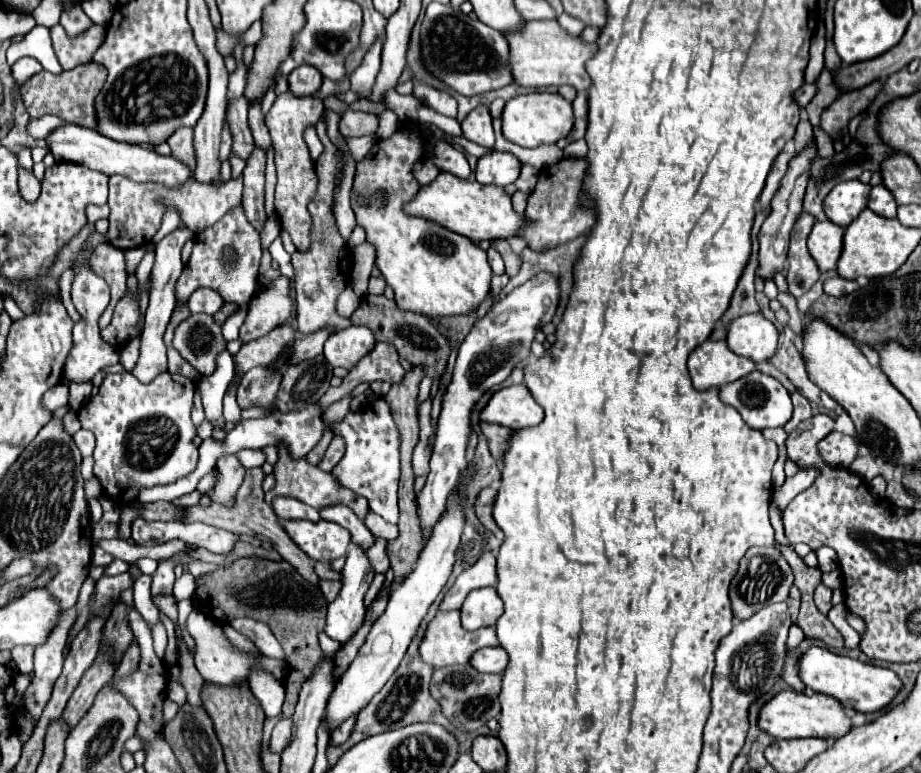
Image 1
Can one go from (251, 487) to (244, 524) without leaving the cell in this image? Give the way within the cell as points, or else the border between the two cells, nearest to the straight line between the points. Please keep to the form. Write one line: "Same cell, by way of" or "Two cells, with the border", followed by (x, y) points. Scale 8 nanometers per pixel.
Same cell, by way of (244, 505)

